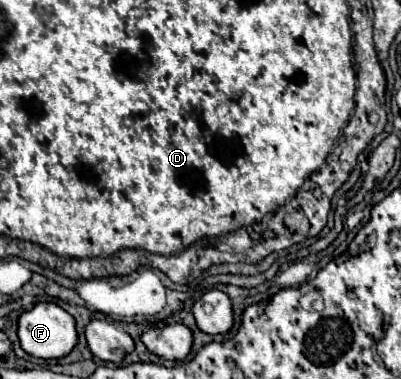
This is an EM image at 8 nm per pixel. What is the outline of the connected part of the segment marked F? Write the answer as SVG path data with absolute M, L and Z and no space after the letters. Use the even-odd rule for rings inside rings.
M38 303L34 305L34 309L22 313L18 319L18 337L22 349L32 357L40 357L40 359L66 357L78 343L74 317L56 303Z

